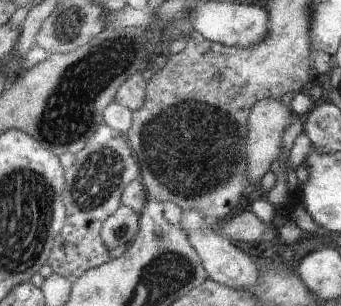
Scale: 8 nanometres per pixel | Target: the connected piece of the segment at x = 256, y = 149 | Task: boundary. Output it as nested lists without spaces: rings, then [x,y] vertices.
[[[264,100],[253,109],[249,117],[248,144],[249,144],[249,180],[252,185],[251,191],[258,193],[262,178],[270,172],[276,160],[284,154],[284,132],[295,119],[293,110],[290,110],[282,100]]]

